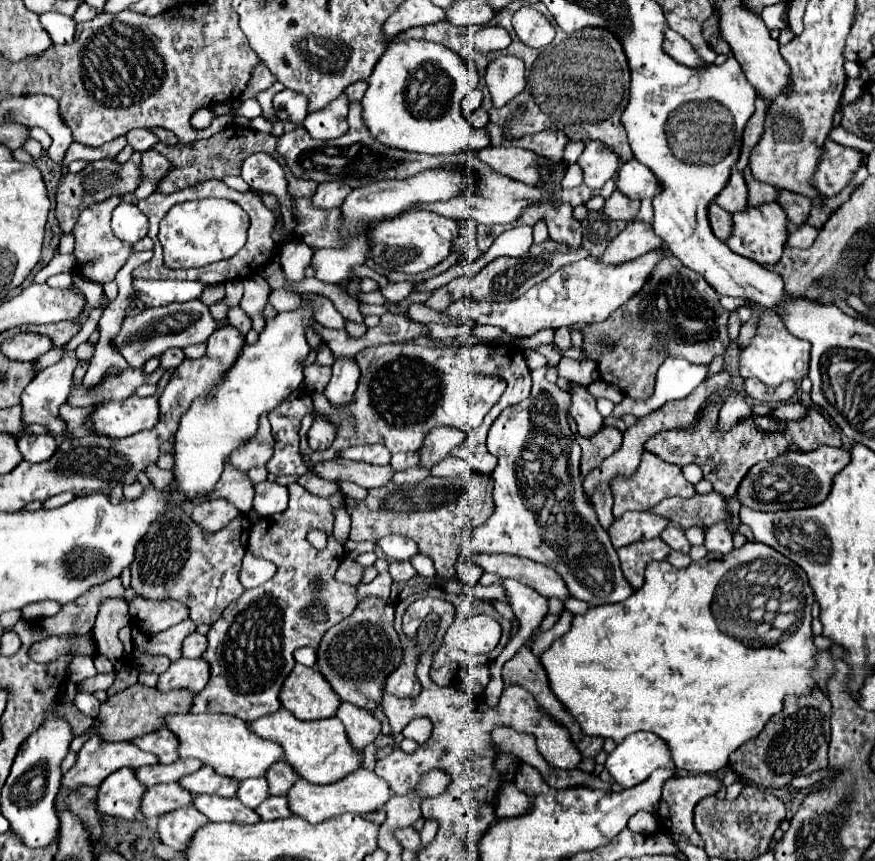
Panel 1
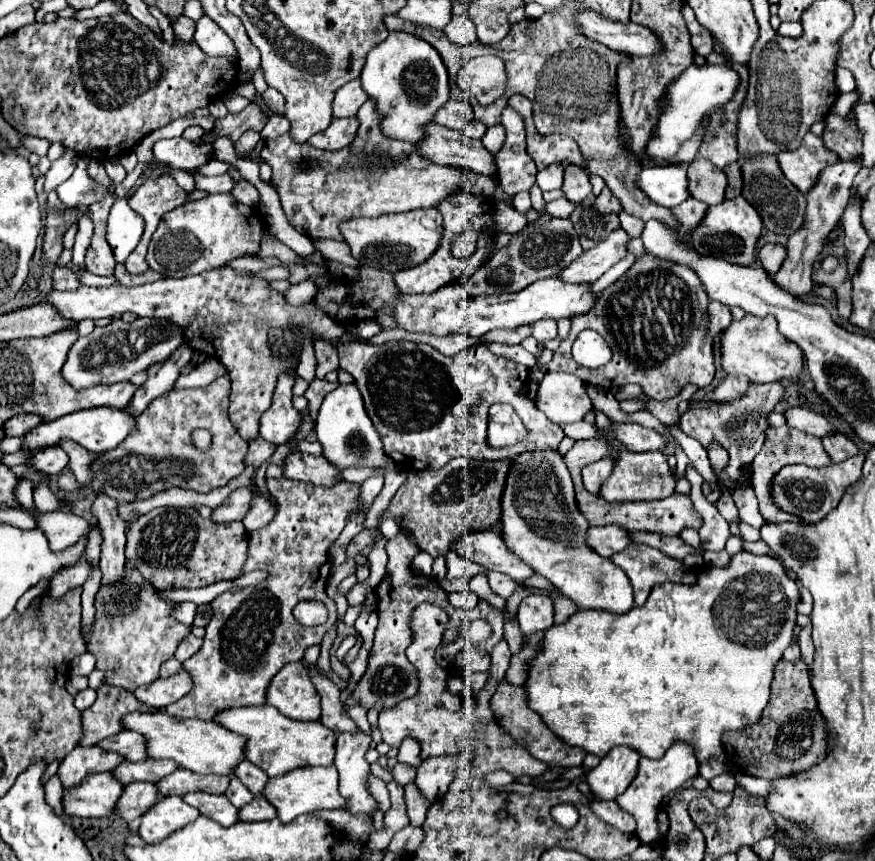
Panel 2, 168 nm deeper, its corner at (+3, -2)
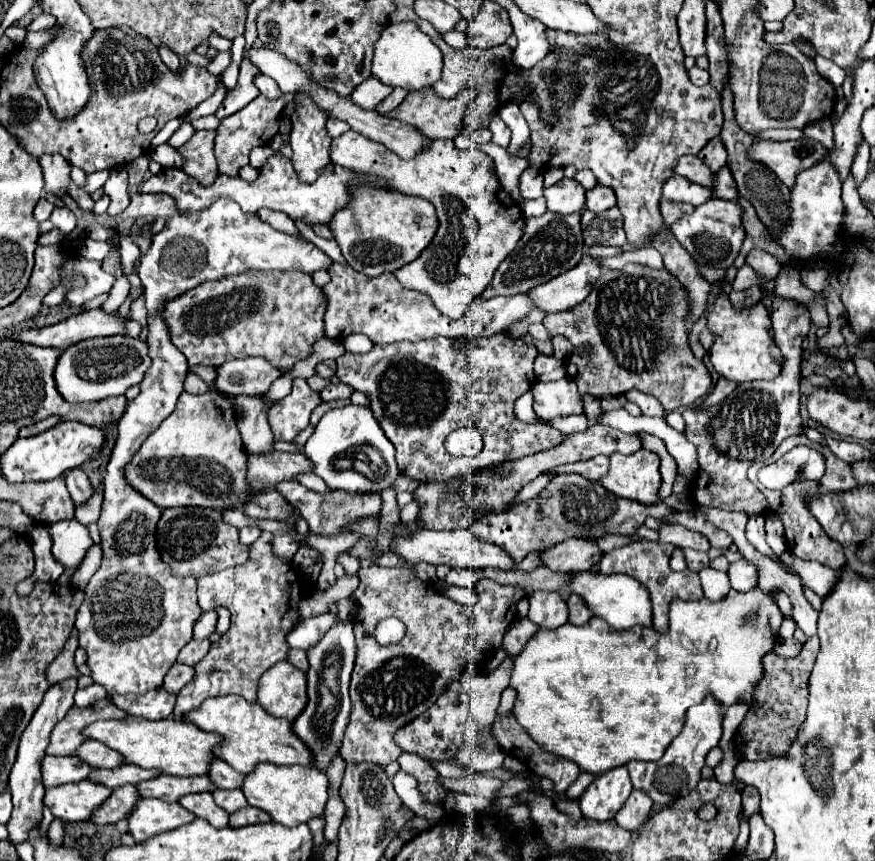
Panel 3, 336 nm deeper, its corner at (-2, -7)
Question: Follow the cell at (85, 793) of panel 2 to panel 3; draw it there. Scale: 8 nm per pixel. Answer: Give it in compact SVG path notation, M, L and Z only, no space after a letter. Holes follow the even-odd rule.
M91 781L67 783L61 787L45 789L43 803L51 809L51 813L63 823L85 821L107 797L111 795L109 787L95 785Z

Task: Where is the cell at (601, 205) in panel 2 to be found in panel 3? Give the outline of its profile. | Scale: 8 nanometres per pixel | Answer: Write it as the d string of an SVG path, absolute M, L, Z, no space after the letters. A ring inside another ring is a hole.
M597 185L593 189L587 191L587 209L589 211L595 211L595 213L601 213L601 211L607 211L609 207L613 207L617 201L615 201L615 195L613 195L613 189L605 187L605 185Z

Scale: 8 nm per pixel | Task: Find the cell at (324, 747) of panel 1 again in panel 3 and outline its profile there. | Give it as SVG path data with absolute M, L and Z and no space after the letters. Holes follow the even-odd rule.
M241 695L209 697L197 711L189 711L183 721L197 725L201 731L221 735L223 741L213 749L213 755L243 775L253 771L253 767L263 761L275 765L309 765L313 759L305 743L293 735L289 721L269 715L259 703L249 703L247 699L241 699Z

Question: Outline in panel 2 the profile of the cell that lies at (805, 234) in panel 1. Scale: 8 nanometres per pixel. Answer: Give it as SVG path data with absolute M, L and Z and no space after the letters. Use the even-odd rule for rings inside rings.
M766 244L760 248L760 262L770 274L776 274L776 270L780 270L780 262L784 262L784 258L786 246L782 244Z

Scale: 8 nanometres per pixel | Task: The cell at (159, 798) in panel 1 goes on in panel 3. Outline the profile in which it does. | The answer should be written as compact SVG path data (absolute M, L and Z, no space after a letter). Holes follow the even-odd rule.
M133 785L117 787L117 789L113 789L113 795L109 795L109 799L105 799L105 803L101 803L101 807L97 807L97 811L93 811L89 821L95 825L117 823L119 819L125 819L129 815L129 811L133 809L137 799L139 799L139 795Z

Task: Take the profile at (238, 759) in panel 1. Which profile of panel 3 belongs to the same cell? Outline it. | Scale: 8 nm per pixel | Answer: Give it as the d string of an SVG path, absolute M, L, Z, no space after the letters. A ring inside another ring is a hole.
M125 717L117 721L113 719L97 721L85 727L83 735L87 739L107 745L113 751L119 751L123 763L127 765L139 765L143 769L159 769L165 775L179 775L179 777L205 775L209 771L211 759L215 759L211 749L221 743L217 733L205 733L191 723L171 717L161 721L147 721L137 717Z

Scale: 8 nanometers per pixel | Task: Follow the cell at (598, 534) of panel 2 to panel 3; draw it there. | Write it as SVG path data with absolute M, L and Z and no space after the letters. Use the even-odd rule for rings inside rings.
M565 539L541 553L541 565L555 573L589 571L601 559L601 551L591 539Z

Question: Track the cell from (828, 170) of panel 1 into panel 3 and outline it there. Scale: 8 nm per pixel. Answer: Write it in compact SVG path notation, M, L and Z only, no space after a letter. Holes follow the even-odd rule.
M813 139L797 141L755 141L749 159L769 167L787 187L793 187L799 171L813 167L827 155L825 147Z

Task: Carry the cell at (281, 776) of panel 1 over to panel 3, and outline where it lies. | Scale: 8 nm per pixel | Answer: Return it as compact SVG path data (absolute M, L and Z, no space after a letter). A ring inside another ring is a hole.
M213 759L211 769L209 769L209 777L213 779L213 785L217 789L239 789L245 779L245 775L237 773L231 765L223 763L221 759Z

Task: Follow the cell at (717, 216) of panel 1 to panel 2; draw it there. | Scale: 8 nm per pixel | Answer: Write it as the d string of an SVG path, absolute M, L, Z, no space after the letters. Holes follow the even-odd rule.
M686 198L680 206L672 208L674 216L678 218L678 222L688 228L688 230L696 230L696 226L700 226L700 222L704 220L704 214L706 214L708 206L704 206L704 202L696 200L696 198Z

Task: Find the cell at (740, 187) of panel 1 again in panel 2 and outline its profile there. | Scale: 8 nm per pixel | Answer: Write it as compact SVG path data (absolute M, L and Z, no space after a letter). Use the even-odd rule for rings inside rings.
M696 156L688 166L688 178L694 198L706 202L708 206L716 206L724 202L728 176L724 170L712 166L712 162Z

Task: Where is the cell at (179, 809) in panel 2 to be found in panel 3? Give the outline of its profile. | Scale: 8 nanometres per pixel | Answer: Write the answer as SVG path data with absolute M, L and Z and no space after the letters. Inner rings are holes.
M139 799L127 815L129 823L129 835L141 843L161 831L171 831L181 825L187 825L195 819L193 813L189 813L179 803L165 803L161 799Z

